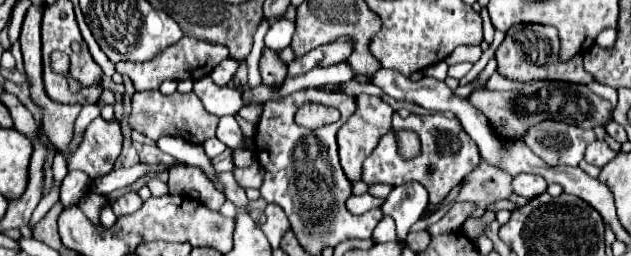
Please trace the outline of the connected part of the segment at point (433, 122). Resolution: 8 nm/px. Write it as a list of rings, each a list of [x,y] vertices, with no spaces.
[[[397,112],[393,114],[393,130],[413,130],[421,138],[421,156],[415,160],[403,160],[397,154],[397,140],[395,134],[385,134],[379,142],[379,146],[371,152],[371,156],[363,162],[363,176],[361,180],[365,184],[377,184],[385,182],[391,186],[399,186],[405,182],[419,182],[429,192],[429,204],[441,204],[447,194],[463,180],[465,174],[469,174],[479,164],[479,150],[475,142],[463,132],[457,118],[445,118],[443,114],[429,114],[429,116],[417,116],[411,114],[409,118],[401,118]]]

